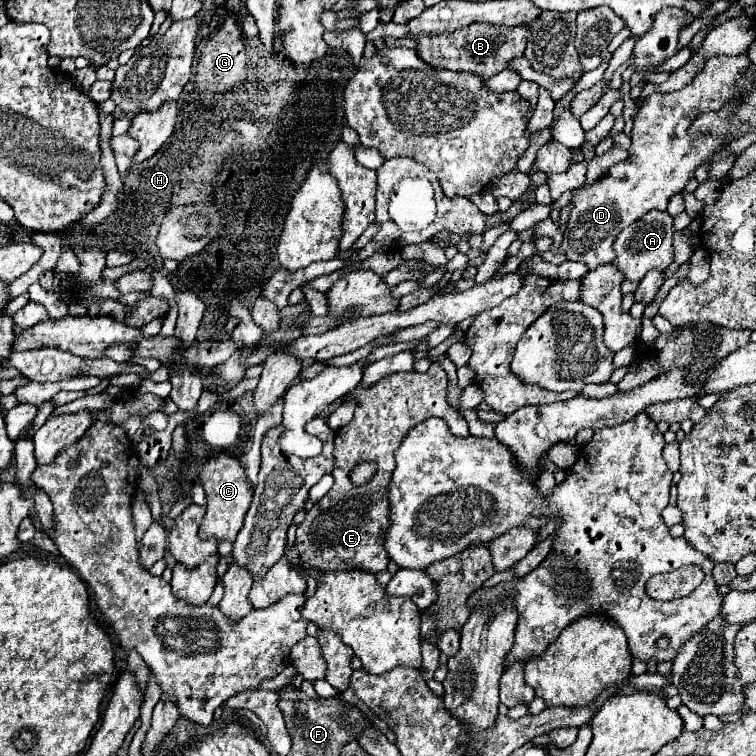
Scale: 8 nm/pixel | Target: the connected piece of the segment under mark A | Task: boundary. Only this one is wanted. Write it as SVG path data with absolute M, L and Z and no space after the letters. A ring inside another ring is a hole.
M649 211L639 221L625 227L613 243L617 253L615 263L625 279L641 281L651 269L667 269L673 261L673 233L673 217L667 211Z

